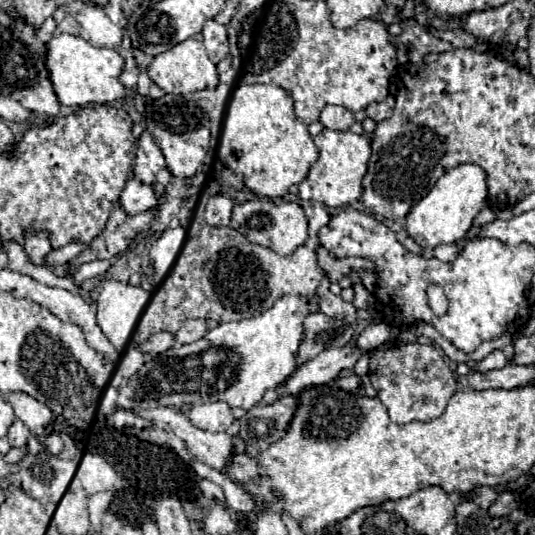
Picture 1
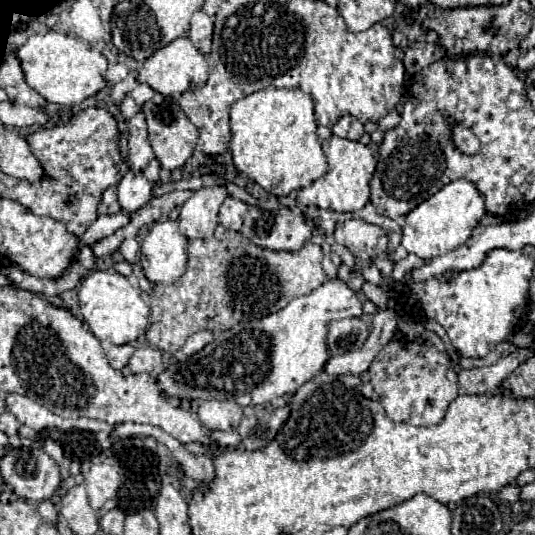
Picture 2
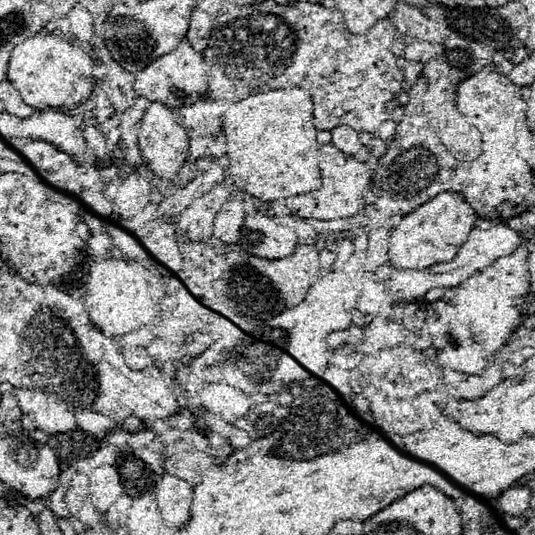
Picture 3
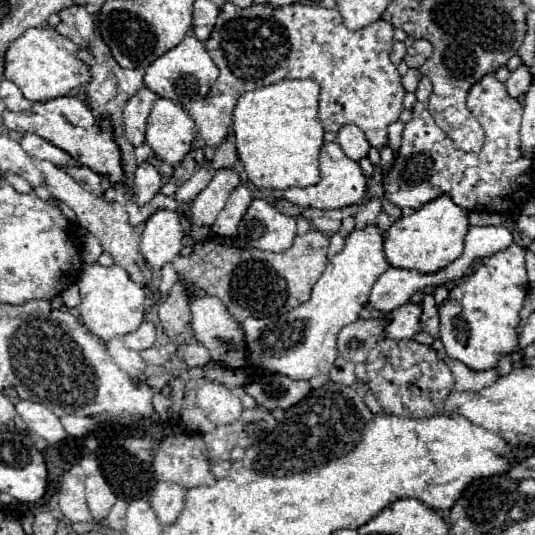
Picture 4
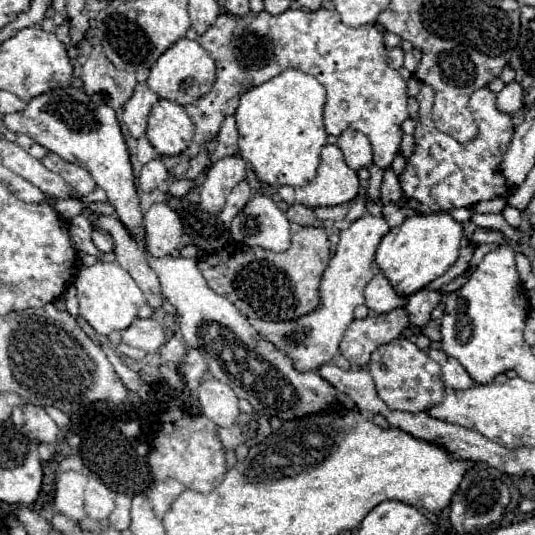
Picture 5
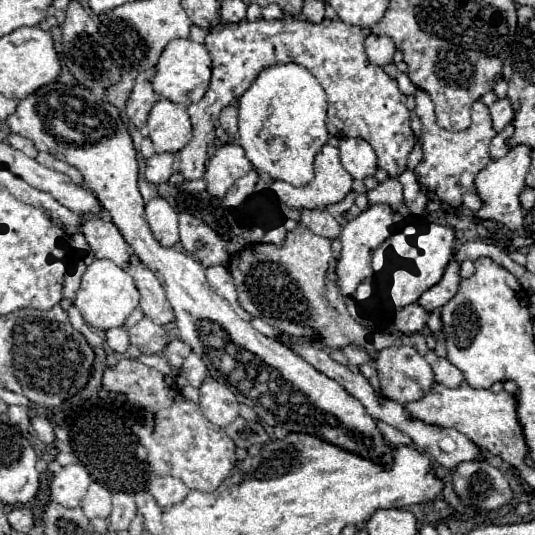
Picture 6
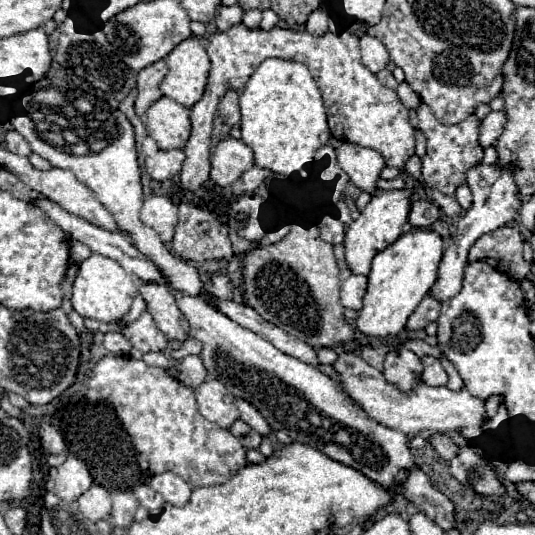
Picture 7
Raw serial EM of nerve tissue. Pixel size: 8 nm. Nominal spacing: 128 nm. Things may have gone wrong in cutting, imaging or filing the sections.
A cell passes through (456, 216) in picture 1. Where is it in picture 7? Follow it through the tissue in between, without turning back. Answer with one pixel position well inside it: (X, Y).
(401, 276)

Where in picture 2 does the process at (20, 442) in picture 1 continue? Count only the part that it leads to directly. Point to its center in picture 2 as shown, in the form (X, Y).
(8, 424)

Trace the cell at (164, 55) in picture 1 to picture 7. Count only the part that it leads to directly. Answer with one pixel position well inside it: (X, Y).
(188, 66)

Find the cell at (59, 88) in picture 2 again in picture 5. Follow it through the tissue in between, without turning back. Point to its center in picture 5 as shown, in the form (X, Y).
(33, 62)

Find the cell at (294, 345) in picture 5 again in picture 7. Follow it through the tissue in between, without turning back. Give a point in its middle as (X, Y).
(381, 224)

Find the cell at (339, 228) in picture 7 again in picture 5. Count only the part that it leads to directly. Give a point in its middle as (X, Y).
(298, 214)

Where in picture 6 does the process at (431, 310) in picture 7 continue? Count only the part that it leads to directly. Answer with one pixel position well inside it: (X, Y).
(412, 320)

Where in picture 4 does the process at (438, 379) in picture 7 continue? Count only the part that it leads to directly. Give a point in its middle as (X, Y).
(467, 381)

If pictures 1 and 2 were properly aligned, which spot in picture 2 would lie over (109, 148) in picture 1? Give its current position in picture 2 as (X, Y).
(102, 145)

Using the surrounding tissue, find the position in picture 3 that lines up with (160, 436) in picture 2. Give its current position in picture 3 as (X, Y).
(165, 430)

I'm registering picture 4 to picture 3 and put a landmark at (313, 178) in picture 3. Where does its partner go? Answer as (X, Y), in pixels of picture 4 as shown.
(318, 171)

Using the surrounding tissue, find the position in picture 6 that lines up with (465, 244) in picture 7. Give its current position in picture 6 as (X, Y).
(465, 244)

